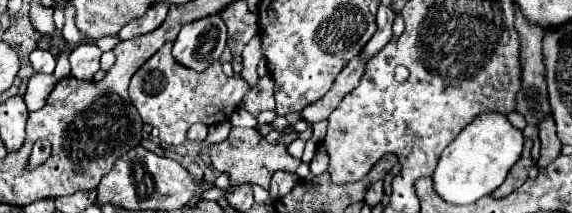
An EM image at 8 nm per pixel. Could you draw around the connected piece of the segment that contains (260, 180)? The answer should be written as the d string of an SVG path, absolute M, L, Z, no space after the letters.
M232 127L228 139L212 145L208 153L210 153L214 169L218 169L220 173L228 173L230 185L248 183L248 185L260 185L264 189L270 189L270 179L274 171L280 169L280 171L294 173L298 165L302 163L300 159L294 159L282 143L272 145L256 129L242 129L242 127Z

